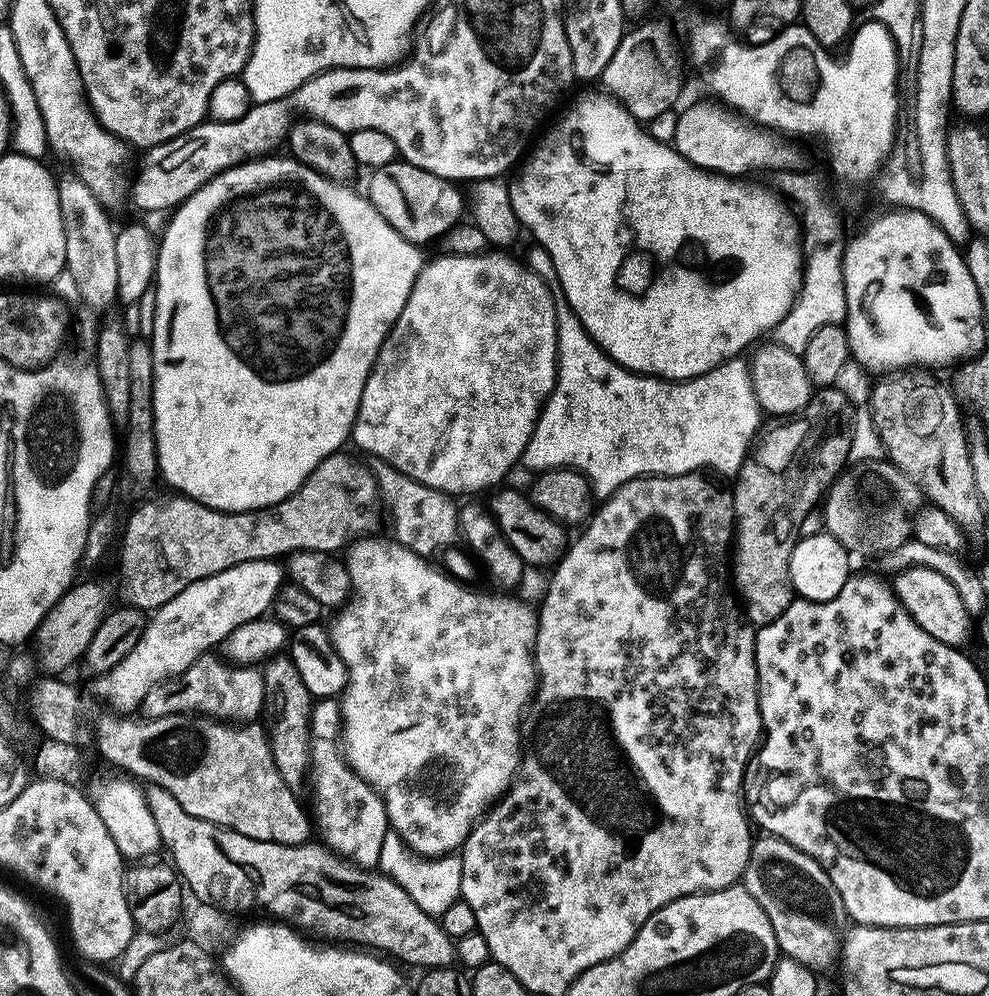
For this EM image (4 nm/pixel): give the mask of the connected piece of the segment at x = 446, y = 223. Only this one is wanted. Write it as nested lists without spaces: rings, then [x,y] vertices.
[[[398,158],[390,166],[382,166],[371,173],[366,187],[366,195],[372,205],[406,238],[417,246],[425,246],[431,240],[447,237],[448,231],[461,223],[466,212],[464,196],[457,185],[450,180],[443,180],[441,176],[430,174],[430,170],[422,170],[413,164]]]

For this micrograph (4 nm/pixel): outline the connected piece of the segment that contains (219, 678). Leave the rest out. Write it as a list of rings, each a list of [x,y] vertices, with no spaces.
[[[216,654],[199,656],[180,676],[170,676],[150,686],[146,698],[140,703],[139,715],[145,720],[153,720],[197,712],[213,718],[231,718],[236,722],[255,721],[259,717],[256,715],[264,712],[263,671],[256,666],[233,666],[224,660],[219,660]]]

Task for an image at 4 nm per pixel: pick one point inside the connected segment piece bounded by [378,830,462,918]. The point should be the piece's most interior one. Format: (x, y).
(434, 882)

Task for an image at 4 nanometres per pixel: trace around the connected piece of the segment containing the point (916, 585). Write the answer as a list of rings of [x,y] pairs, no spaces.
[[[910,565],[898,571],[892,581],[893,595],[931,637],[952,647],[961,647],[970,628],[969,609],[951,580],[927,565]]]

